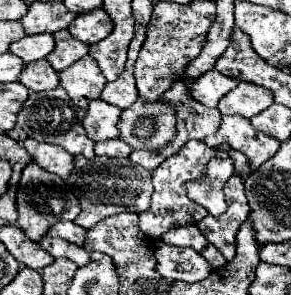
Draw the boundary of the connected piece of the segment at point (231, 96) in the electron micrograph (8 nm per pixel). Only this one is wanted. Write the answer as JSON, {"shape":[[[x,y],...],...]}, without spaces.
{"shape":[[[241,81],[233,91],[229,91],[217,105],[225,115],[243,115],[251,119],[273,103],[273,93],[265,87],[259,87],[249,81]]]}

